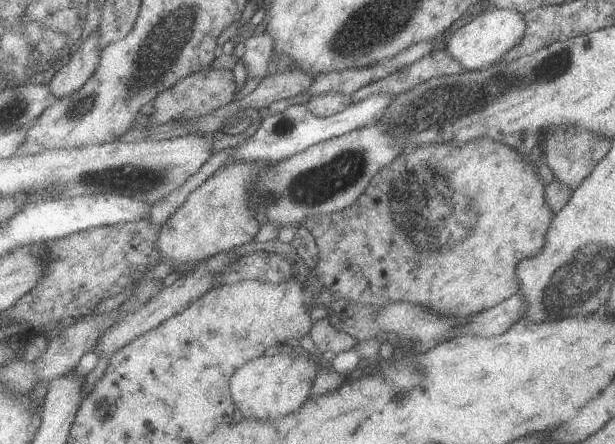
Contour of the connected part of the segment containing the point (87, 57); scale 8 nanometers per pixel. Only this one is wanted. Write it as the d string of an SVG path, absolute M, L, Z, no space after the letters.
M101 27L90 35L79 51L72 55L71 61L55 74L55 79L51 83L48 83L54 99L61 99L79 91L95 75L101 65L102 50L99 49L99 39Z

